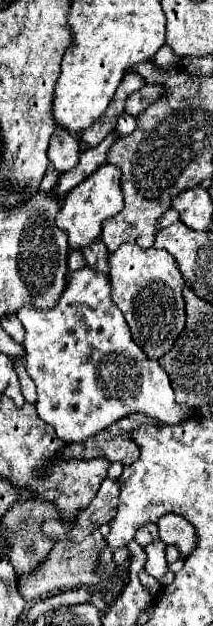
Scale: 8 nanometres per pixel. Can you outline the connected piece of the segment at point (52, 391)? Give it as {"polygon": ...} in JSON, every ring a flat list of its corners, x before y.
{"polygon":[[89,267,71,271,55,307,37,309,33,303,21,305,17,317,25,327,23,347,27,353,27,371,37,385,37,413,65,443,85,441,131,413,145,413,167,425,177,425,191,413,191,409,183,409,175,401,169,375,161,365,151,361,131,339,125,317,111,301,111,281,107,275]]}

